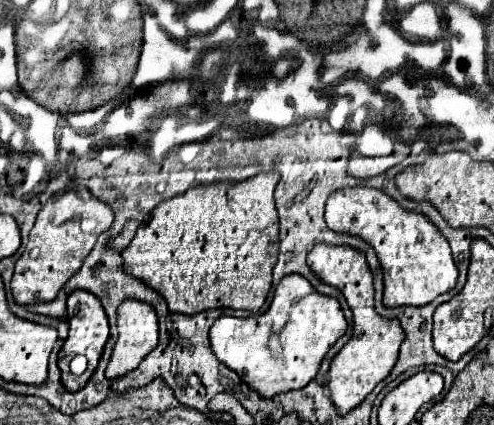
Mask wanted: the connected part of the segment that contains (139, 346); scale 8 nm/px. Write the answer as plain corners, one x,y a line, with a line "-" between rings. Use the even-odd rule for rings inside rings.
130,298
124,300
118,310
118,332
120,332
120,336
114,346
110,364
106,368
106,376
110,380
126,376
128,372
136,370
140,360
144,360
144,356
148,356
148,352
152,352
152,348
156,348
156,344
158,344
158,316
156,316
154,308
150,304
144,304
138,300
130,300

